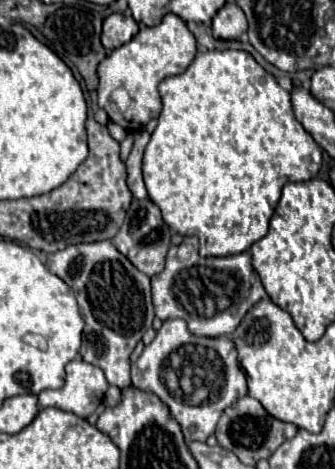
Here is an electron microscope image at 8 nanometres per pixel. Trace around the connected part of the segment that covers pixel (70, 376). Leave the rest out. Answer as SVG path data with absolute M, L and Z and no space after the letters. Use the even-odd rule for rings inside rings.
M72 359L66 365L66 379L60 389L42 391L38 395L38 405L56 407L70 411L78 417L88 417L102 403L102 397L108 389L108 381L100 367L88 365L82 359Z

